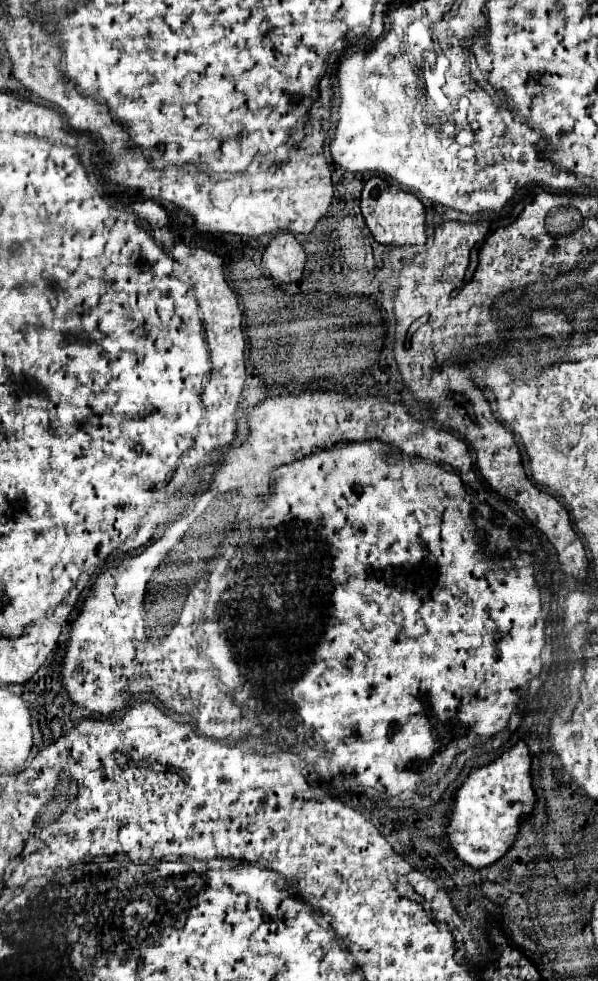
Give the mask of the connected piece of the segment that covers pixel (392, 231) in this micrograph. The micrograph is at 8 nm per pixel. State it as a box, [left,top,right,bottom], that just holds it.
[361,178,425,244]

